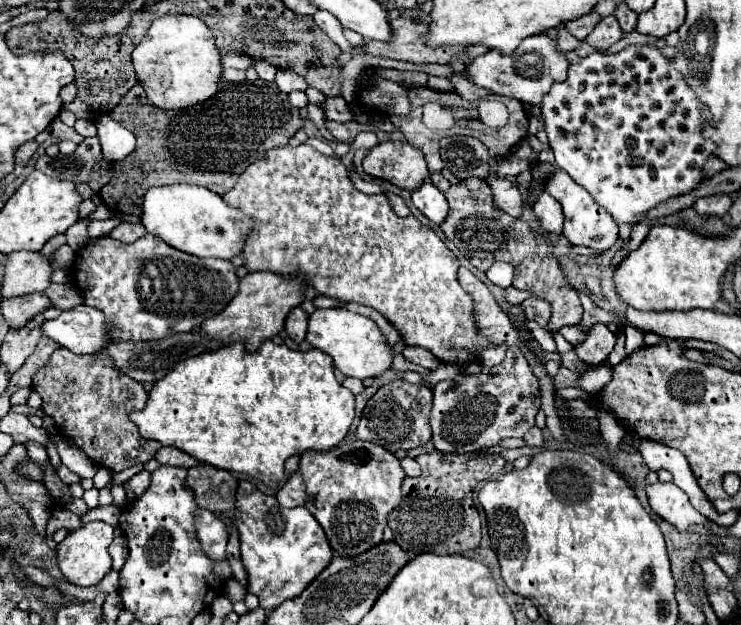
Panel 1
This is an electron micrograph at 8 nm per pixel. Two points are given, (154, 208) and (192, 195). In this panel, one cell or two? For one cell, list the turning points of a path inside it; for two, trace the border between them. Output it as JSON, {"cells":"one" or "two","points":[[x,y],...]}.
{"cells":"one","points":[[173,202]]}

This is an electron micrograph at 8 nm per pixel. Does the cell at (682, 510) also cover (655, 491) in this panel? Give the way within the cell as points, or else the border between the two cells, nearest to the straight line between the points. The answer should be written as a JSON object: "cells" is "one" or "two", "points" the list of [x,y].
{"cells":"one","points":[[670,515]]}

